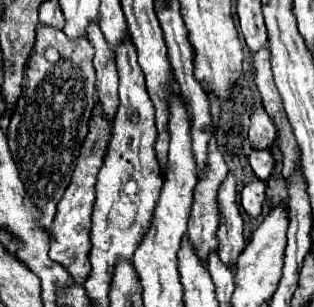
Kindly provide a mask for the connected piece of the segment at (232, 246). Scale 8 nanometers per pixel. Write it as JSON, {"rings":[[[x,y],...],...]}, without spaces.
{"rings":[[[231,173],[217,191],[217,205],[219,205],[219,227],[217,227],[219,257],[223,263],[235,267],[237,255],[245,249],[245,239],[243,239],[243,219],[237,207],[235,177]]]}

